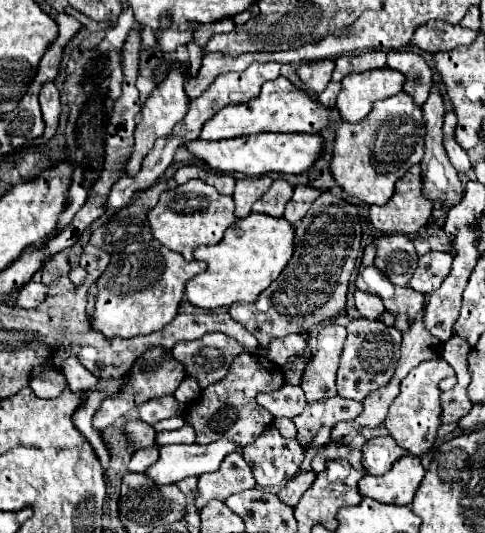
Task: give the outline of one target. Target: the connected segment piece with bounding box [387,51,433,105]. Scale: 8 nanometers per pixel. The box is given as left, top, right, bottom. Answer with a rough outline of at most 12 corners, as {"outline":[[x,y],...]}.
{"outline":[[391,51],[387,65],[407,75],[403,91],[423,105],[433,69],[411,51]]}

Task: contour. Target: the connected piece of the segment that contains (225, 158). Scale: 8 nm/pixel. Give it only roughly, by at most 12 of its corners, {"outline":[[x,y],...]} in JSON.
{"outline":[[261,133],[185,145],[225,173],[303,173],[321,135]]}

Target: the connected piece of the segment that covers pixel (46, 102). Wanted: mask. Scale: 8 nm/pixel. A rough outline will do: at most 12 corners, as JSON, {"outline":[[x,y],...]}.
{"outline":[[45,83],[39,103],[45,121],[45,133],[39,145],[53,139],[61,101],[55,83]]}

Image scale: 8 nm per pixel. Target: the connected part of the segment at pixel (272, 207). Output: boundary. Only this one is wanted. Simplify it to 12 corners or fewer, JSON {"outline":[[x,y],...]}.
{"outline":[[277,179],[253,211],[283,217],[293,185]]}

